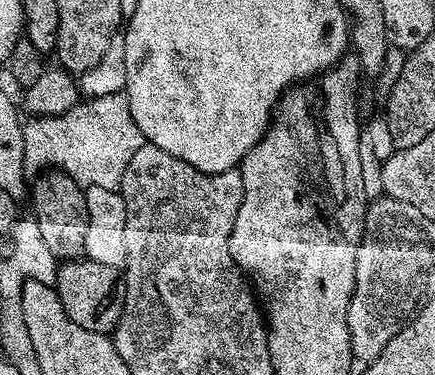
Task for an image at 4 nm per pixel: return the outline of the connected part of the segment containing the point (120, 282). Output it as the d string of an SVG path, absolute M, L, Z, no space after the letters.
M65 260L60 263L55 289L67 316L71 316L71 320L75 320L79 328L112 335L113 329L119 324L119 316L123 312L125 299L125 279L121 270L111 268L111 264L95 264L88 260Z

